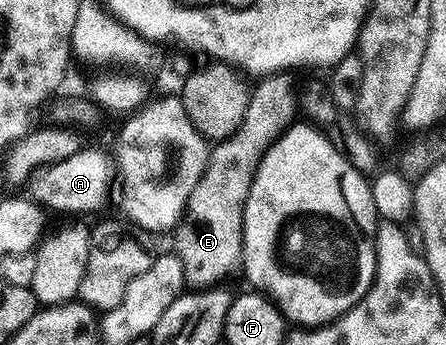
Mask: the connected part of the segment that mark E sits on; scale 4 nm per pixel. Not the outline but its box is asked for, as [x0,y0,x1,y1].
[173,73,297,290]

